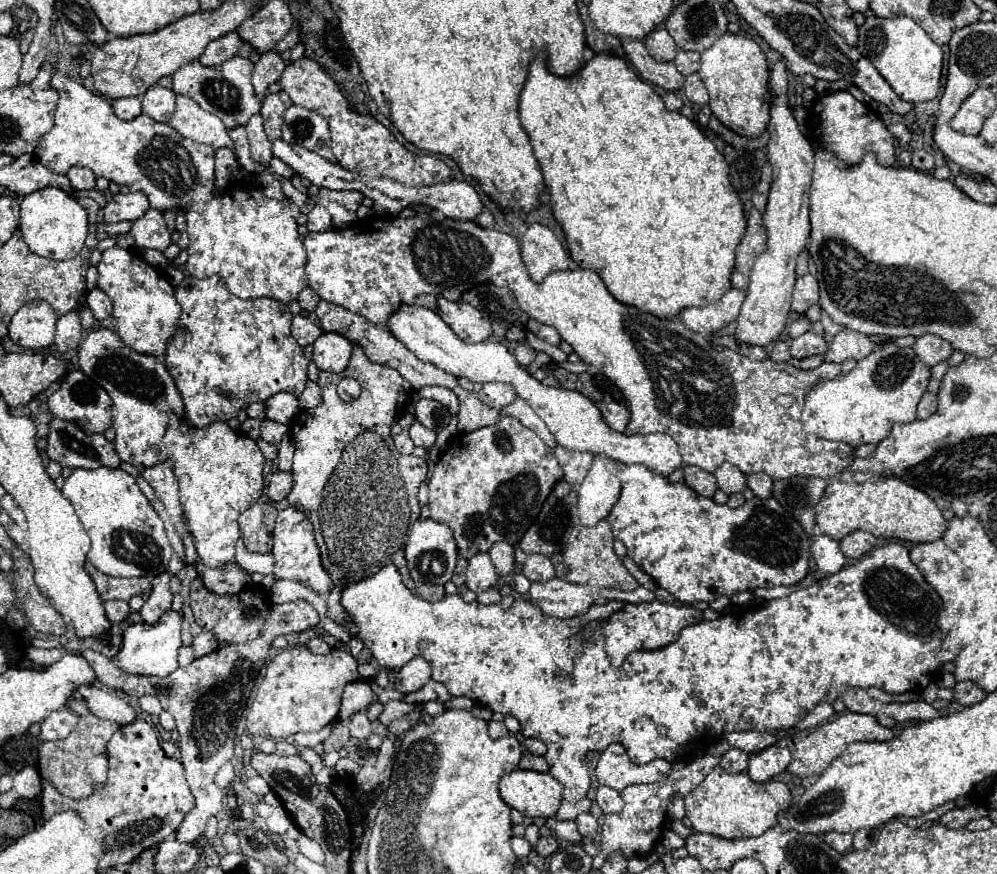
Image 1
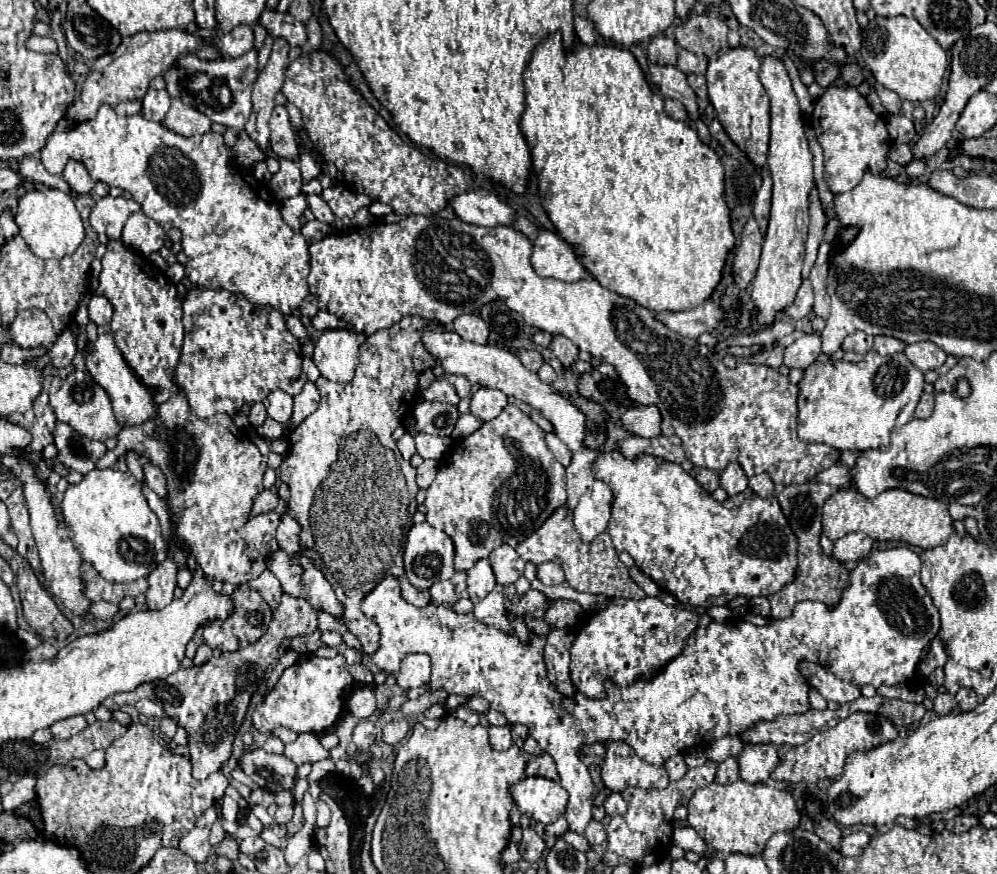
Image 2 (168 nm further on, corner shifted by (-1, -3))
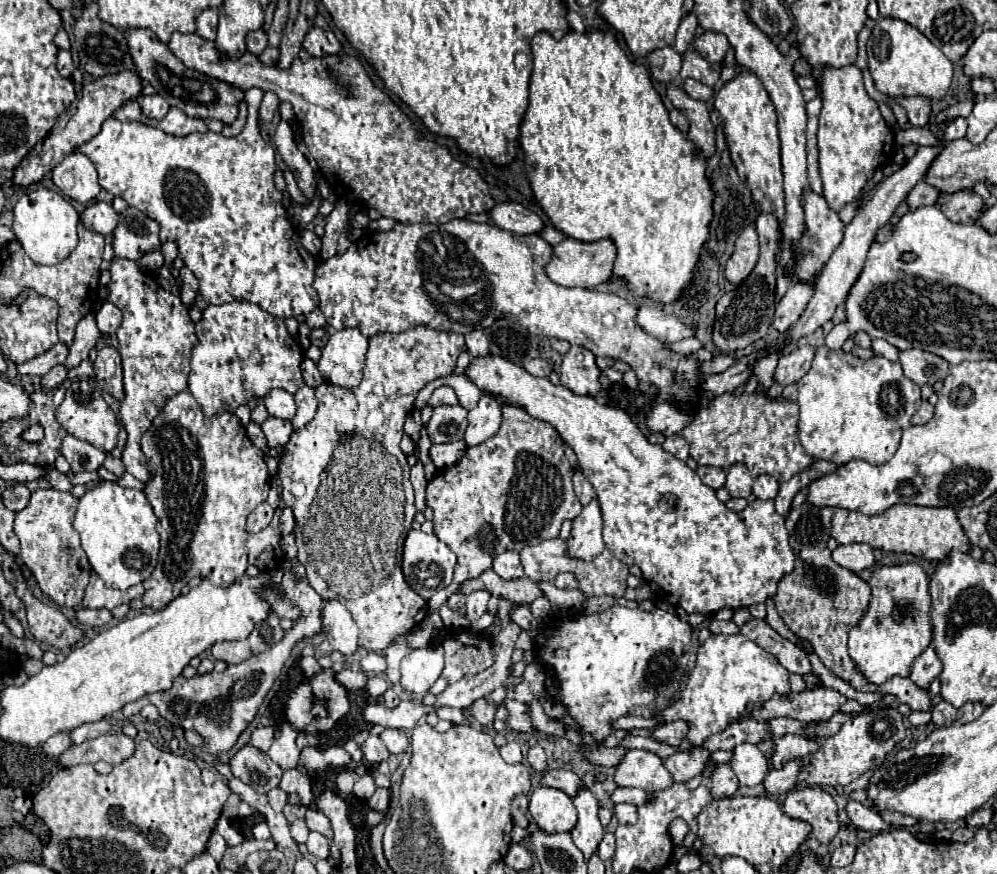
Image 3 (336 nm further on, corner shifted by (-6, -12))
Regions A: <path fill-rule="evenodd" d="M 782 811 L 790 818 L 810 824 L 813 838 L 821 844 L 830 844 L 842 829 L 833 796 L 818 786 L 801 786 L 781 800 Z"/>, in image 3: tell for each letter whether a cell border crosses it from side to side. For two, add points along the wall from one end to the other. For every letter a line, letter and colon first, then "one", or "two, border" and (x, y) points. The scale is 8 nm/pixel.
A: one

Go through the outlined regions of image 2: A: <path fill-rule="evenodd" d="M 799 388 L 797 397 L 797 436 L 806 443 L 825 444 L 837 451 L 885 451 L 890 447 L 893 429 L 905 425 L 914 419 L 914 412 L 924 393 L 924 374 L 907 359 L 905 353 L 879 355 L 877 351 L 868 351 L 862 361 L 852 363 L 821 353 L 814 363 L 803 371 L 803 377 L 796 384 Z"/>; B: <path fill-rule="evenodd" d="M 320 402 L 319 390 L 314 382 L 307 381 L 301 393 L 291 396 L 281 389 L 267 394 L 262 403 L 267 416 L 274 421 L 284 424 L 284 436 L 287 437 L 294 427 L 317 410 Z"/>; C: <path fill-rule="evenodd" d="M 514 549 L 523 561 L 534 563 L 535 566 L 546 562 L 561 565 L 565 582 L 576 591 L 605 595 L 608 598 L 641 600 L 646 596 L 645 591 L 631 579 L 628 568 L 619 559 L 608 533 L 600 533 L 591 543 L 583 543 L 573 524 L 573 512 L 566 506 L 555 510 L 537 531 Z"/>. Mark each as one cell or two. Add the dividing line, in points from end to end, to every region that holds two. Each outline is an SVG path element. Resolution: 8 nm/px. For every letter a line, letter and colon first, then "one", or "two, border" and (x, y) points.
A: one
B: two, border (294, 396), (290, 417), (284, 424)
C: one

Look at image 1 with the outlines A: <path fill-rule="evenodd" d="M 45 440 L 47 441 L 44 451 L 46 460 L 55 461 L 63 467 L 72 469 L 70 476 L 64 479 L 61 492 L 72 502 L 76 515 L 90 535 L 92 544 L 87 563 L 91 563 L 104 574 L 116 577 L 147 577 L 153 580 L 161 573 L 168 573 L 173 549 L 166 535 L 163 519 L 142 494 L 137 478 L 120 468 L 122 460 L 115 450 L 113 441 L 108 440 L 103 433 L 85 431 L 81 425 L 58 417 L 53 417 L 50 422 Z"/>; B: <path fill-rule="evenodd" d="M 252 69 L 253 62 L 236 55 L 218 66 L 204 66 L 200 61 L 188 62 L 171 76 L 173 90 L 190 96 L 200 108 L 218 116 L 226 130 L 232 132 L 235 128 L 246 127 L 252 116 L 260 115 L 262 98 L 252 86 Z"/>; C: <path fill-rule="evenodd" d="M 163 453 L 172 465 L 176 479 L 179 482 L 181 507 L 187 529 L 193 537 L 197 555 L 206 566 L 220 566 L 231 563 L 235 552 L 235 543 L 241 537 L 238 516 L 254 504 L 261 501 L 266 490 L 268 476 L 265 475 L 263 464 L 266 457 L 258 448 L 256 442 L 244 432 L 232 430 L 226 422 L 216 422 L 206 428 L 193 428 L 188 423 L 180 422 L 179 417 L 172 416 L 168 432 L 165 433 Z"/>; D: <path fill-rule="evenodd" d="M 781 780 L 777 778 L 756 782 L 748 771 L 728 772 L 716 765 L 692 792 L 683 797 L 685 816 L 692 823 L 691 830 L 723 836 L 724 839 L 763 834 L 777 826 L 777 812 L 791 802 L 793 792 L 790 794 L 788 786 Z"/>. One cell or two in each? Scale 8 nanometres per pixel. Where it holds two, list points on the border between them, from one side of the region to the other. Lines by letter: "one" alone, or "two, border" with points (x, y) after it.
A: two, border (119, 468), (100, 465), (93, 468), (78, 466), (72, 469)
B: one
C: one
D: one

